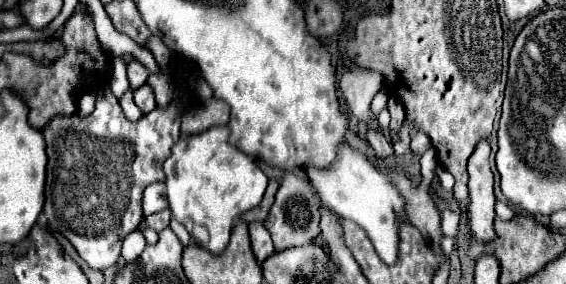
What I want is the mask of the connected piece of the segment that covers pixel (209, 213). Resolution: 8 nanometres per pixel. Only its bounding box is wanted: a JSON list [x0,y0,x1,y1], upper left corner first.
[163,125,267,253]

